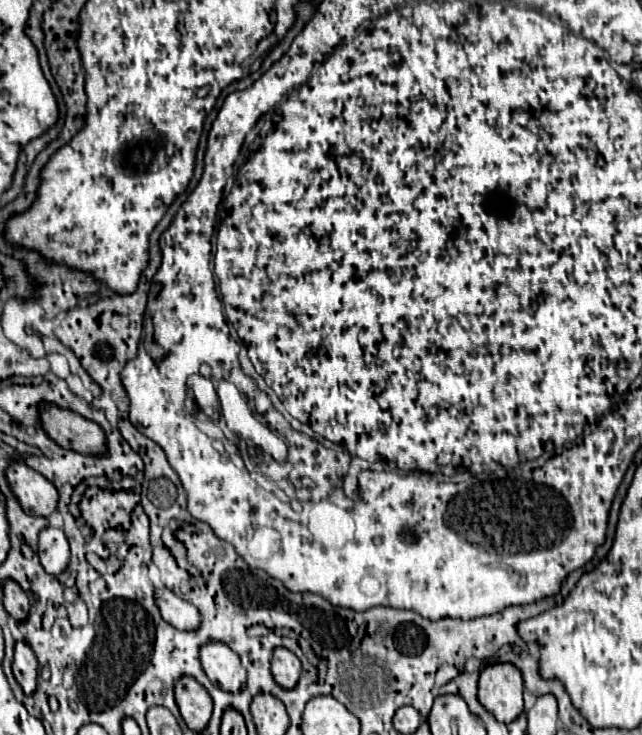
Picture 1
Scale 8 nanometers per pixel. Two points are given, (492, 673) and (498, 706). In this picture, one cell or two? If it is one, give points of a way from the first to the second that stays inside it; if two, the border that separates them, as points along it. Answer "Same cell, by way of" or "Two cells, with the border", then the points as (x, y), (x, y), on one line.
Same cell, by way of (497, 690)

